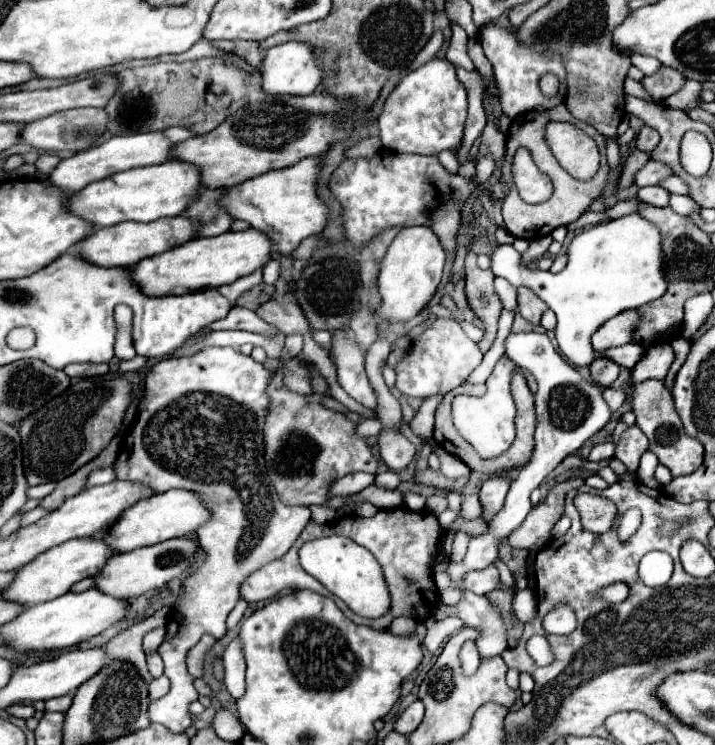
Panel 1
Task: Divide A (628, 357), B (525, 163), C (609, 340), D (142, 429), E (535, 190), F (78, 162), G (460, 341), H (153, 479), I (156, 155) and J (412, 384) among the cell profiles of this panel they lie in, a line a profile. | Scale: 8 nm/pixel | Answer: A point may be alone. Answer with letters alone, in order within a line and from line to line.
A
B E
C
D H
F I
G J

